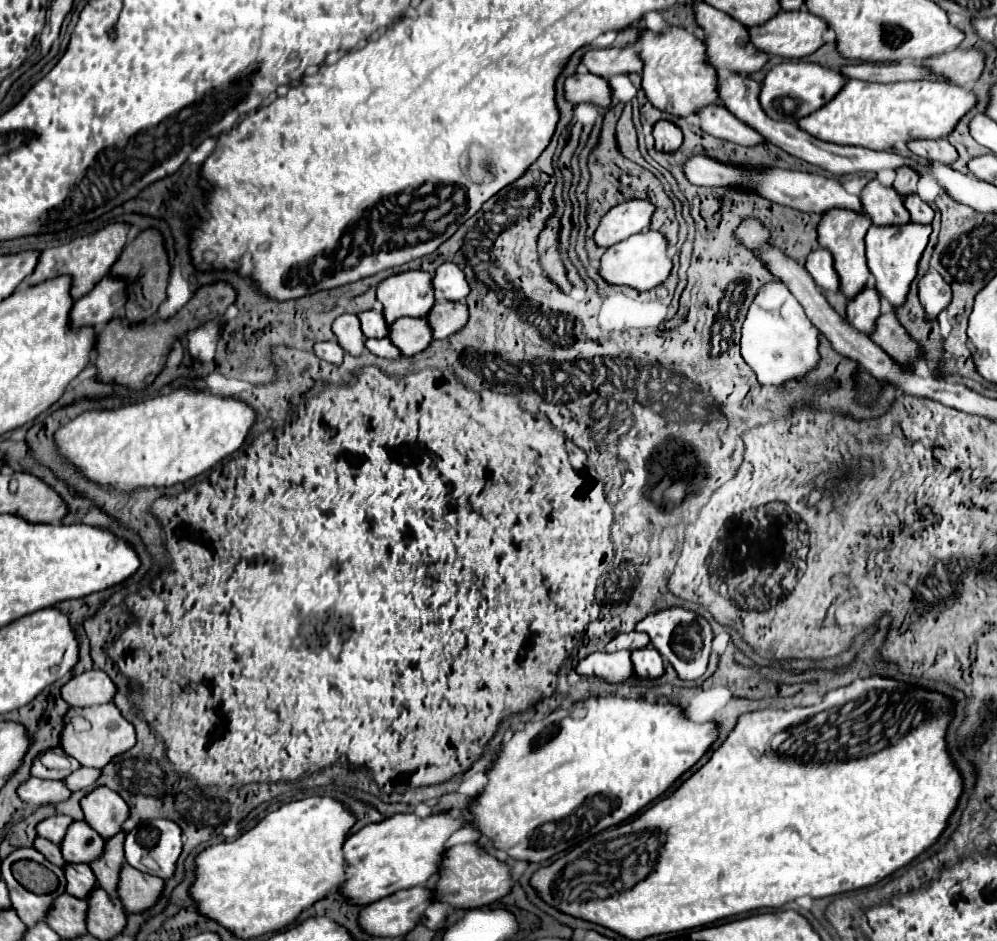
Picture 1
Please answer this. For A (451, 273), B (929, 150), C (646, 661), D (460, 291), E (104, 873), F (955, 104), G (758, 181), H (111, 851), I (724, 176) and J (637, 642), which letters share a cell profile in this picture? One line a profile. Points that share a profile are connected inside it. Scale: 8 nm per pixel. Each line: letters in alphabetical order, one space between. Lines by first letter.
A D
B
C
E H
F
G I
J

